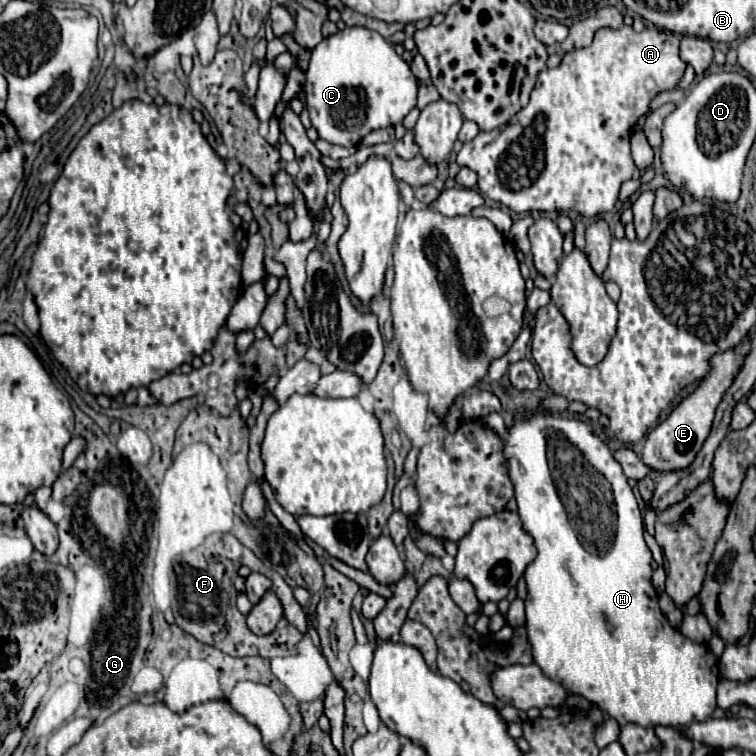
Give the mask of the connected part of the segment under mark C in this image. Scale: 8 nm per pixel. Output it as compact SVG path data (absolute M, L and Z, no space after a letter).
M346 27L324 37L310 53L304 93L312 127L320 139L352 149L370 131L402 123L416 107L418 79L380 33L366 27Z

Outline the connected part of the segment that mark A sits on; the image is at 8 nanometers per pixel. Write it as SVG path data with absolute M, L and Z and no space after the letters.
M622 27L622 29L598 29L598 33L594 35L594 41L590 47L582 47L582 49L576 49L572 53L566 53L562 63L556 67L556 69L544 69L540 75L538 75L538 81L536 81L536 87L530 95L530 103L510 119L510 123L504 127L504 131L500 131L500 135L490 141L486 145L486 133L478 133L478 137L474 137L472 141L464 143L464 147L460 149L458 153L458 165L460 167L470 167L472 171L478 173L478 189L482 195L494 199L494 201L500 201L502 205L506 205L508 209L516 211L516 213L528 213L528 211L546 211L546 213L552 213L552 211L578 211L580 215L584 217L596 217L600 213L606 213L606 211L612 211L616 201L618 201L618 191L620 191L620 185L624 181L628 181L634 173L634 161L632 161L632 155L630 155L630 135L634 131L634 125L638 121L640 115L644 115L648 111L648 105L650 101L666 91L666 89L672 89L680 77L684 75L684 69L686 69L686 63L680 59L678 55L678 49L680 49L680 37L670 33L670 31L660 31L660 29L644 29L640 33L636 33L632 27Z

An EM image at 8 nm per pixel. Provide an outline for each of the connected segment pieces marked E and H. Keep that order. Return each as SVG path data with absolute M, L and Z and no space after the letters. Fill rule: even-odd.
M740 349L734 351L726 351L722 355L714 355L712 357L712 371L708 373L708 377L698 385L698 389L688 395L672 413L666 421L662 421L648 437L644 443L644 451L642 451L642 461L650 471L656 473L672 473L678 469L686 469L694 463L694 457L698 455L698 451L702 449L710 427L712 427L712 419L714 419L714 411L718 407L718 403L722 401L726 389L732 385L734 375L738 373L740 365L742 365L744 355L740 353Z
M536 413L530 415L526 421L516 421L508 435L506 435L506 447L504 455L508 459L508 475L516 491L518 501L518 513L522 519L522 529L534 539L534 545L538 549L536 559L526 567L524 579L528 587L528 597L524 601L526 605L526 631L528 631L528 643L532 647L534 663L550 677L552 681L566 687L570 693L578 693L590 703L598 705L608 717L616 719L618 725L636 723L642 727L686 727L692 721L706 721L712 717L712 711L716 709L716 685L718 685L718 659L710 649L704 645L698 645L690 639L686 639L678 629L674 629L668 619L664 619L660 607L658 607L658 593L652 587L652 553L644 541L644 521L638 507L638 501L628 487L628 479L622 473L622 467L614 459L608 445L594 433L590 425L586 425L580 419L560 419L550 413ZM590 497L596 497L596 511L588 511Z

